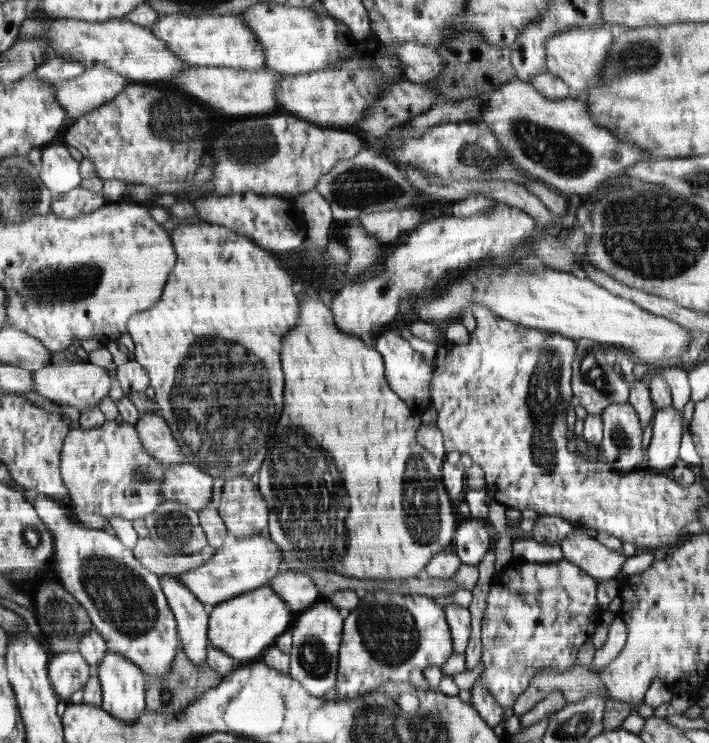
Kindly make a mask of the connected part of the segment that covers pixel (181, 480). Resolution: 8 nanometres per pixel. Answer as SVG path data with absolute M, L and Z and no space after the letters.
M174 463L169 465L164 473L164 481L160 482L160 494L166 501L184 503L198 512L211 502L213 479L196 465Z

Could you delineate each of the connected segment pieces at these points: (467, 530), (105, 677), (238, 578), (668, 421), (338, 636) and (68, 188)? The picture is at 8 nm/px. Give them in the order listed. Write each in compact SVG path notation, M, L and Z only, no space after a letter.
M464 519L456 531L453 551L460 557L461 564L478 566L485 558L492 539L480 520Z
M107 648L107 656L99 665L98 673L100 685L103 689L103 704L101 708L106 710L120 722L126 724L134 724L139 720L139 717L147 709L145 680L146 674L142 672L138 665L133 664L130 660L124 659L122 656L111 652Z
M227 534L224 544L202 566L176 575L180 582L207 608L270 584L282 571L284 557L279 546L269 538L236 538Z
M658 408L652 420L652 438L646 456L645 472L659 474L674 468L679 458L679 448L683 435L682 411Z
M326 600L301 611L290 633L293 646L290 652L289 676L298 680L312 696L328 697L337 687L339 672L339 652L343 641L345 615Z
M52 144L42 148L41 154L42 168L39 176L54 198L66 195L81 186L82 178L78 162L70 156L66 146Z

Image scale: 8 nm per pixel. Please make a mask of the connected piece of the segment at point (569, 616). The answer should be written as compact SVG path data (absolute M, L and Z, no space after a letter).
M560 559L552 563L522 562L515 560L504 568L490 585L482 618L482 675L476 683L492 694L502 709L513 709L516 700L532 684L532 679L542 669L556 673L568 671L578 654L578 648L594 634L600 622L596 604L596 580L579 565Z

